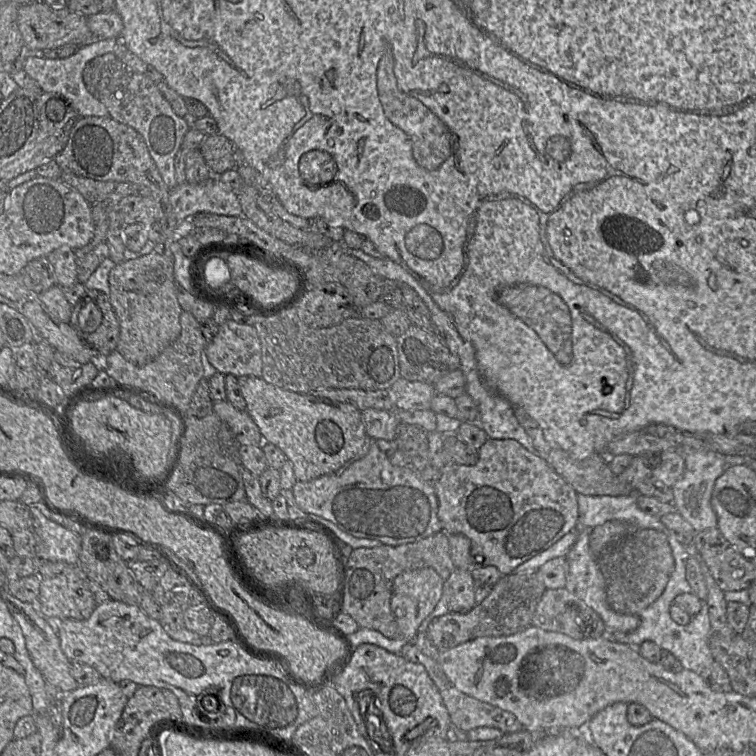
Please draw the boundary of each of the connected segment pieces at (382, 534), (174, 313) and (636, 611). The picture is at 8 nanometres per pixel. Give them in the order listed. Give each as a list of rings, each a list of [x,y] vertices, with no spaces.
[[[372,439],[367,453],[340,472],[310,481],[296,481],[291,491],[296,504],[308,514],[321,516],[357,538],[401,545],[442,531],[433,484],[422,480],[413,467],[392,465]]]
[[[171,242],[158,243],[151,253],[118,263],[109,273],[108,297],[119,321],[119,339],[115,350],[137,366],[143,366],[155,359],[179,337],[181,332],[179,319],[182,309],[177,300]]]
[[[638,529],[607,547],[597,558],[603,575],[606,600],[619,614],[639,615],[663,593],[675,569],[668,537],[654,529]]]

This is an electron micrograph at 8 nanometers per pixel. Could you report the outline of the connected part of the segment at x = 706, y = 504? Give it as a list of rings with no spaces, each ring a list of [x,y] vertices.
[[[683,448],[683,456],[685,460],[684,473],[671,487],[674,506],[696,533],[715,528],[717,527],[717,516],[711,505],[711,495],[716,479],[727,468],[725,455],[713,451]]]

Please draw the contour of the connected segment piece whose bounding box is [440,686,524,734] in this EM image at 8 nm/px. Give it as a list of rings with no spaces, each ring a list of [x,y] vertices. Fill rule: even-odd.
[[[454,686],[440,690],[443,703],[449,713],[452,726],[468,732],[479,727],[493,727],[503,734],[524,729],[510,712],[479,701]]]

